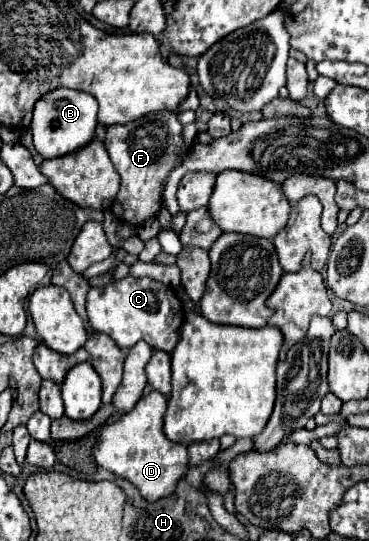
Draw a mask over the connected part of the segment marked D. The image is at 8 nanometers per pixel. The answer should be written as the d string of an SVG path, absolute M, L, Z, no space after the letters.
M152 390L142 396L138 404L124 414L114 424L108 424L100 432L100 444L94 452L98 466L110 470L112 474L130 480L146 500L158 500L174 492L176 482L184 476L188 468L186 446L170 442L162 432L162 414L166 412L166 396Z

